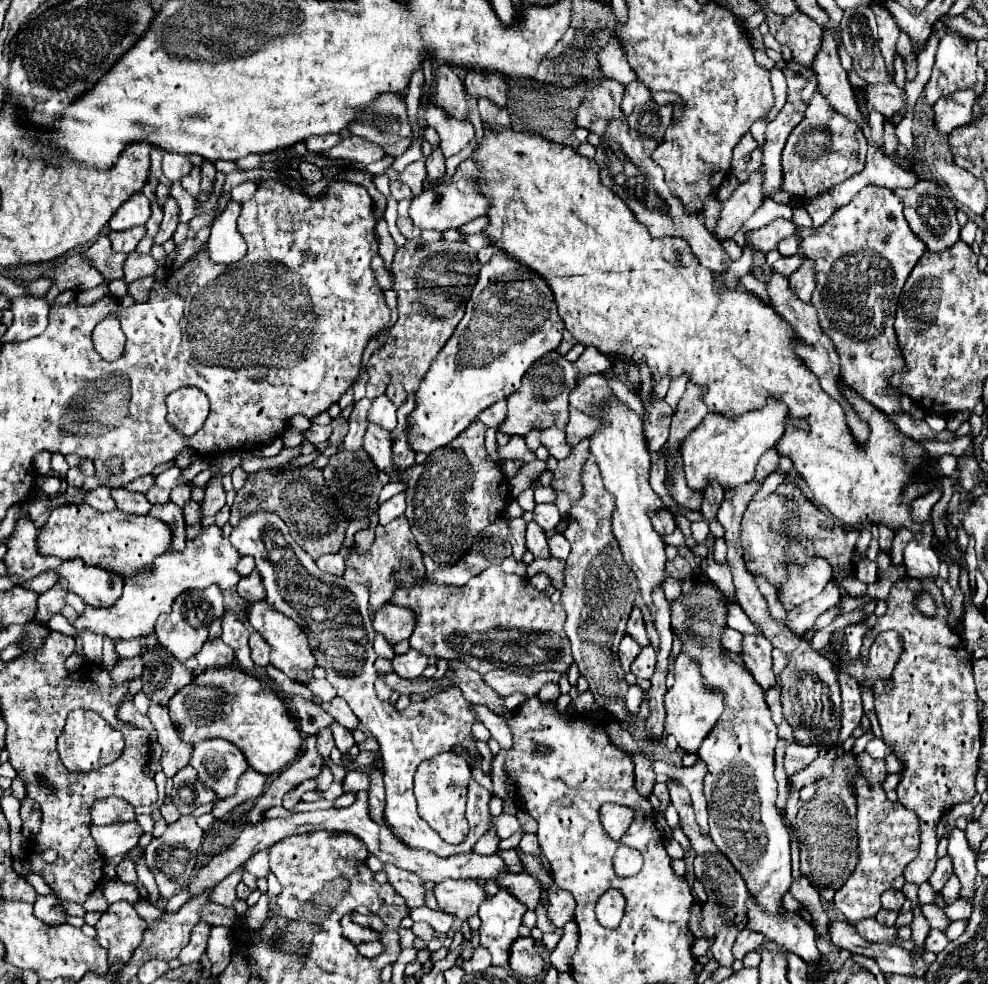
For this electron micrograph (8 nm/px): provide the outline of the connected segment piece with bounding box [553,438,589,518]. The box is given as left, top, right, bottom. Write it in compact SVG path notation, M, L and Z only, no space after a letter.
M589 438L581 440L571 454L559 462L559 468L555 470L553 488L559 488L557 496L557 508L563 518L569 518L573 502L577 502L583 496L583 484L581 484L581 472L589 458Z

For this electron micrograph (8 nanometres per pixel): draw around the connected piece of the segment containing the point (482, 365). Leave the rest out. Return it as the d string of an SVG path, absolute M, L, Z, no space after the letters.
M495 250L493 258L481 266L463 320L441 354L433 360L429 374L417 390L417 408L409 416L411 448L431 454L435 448L447 446L459 432L475 422L481 410L501 398L509 398L509 394L521 386L529 366L543 354L557 350L561 340L563 320L555 308L549 284L537 278L533 270L523 268L521 262L517 264L515 258L509 258L505 250Z

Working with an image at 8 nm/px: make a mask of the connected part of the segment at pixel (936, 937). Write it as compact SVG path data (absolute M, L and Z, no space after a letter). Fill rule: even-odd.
M931 930L929 932L929 936L927 936L927 940L925 940L925 948L929 950L929 952L935 952L935 954L939 954L945 946L947 946L947 936L941 932L941 930Z

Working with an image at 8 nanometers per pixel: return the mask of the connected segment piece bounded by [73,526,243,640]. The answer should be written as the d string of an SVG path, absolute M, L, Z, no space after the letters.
M209 526L203 530L201 538L189 540L185 550L181 550L181 552L167 550L165 554L157 556L151 572L143 572L143 574L129 578L125 582L121 598L111 608L97 610L97 608L87 606L87 610L73 624L77 628L77 638L83 628L89 628L101 636L109 636L113 640L149 636L155 628L159 614L169 614L169 610L179 594L195 590L195 588L205 590L211 584L217 584L221 590L235 588L241 578L237 572L237 564L241 558L243 558L243 554L229 542L229 538L223 536L221 528Z

